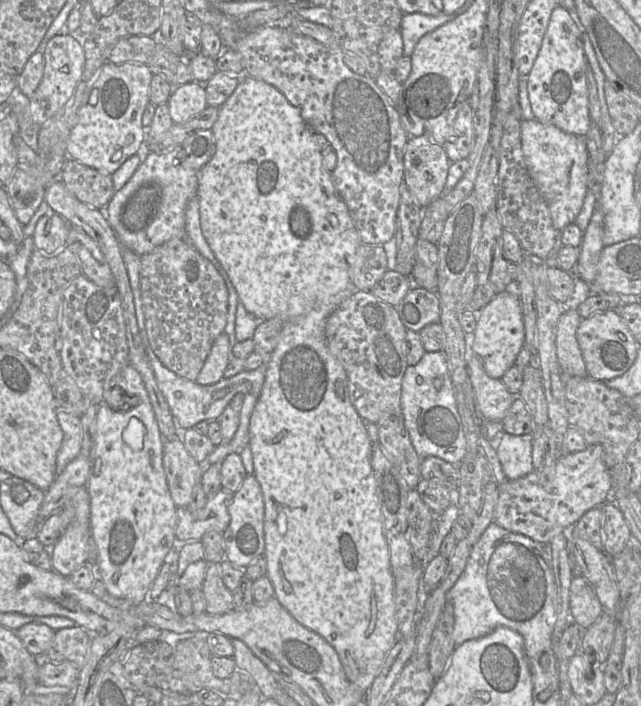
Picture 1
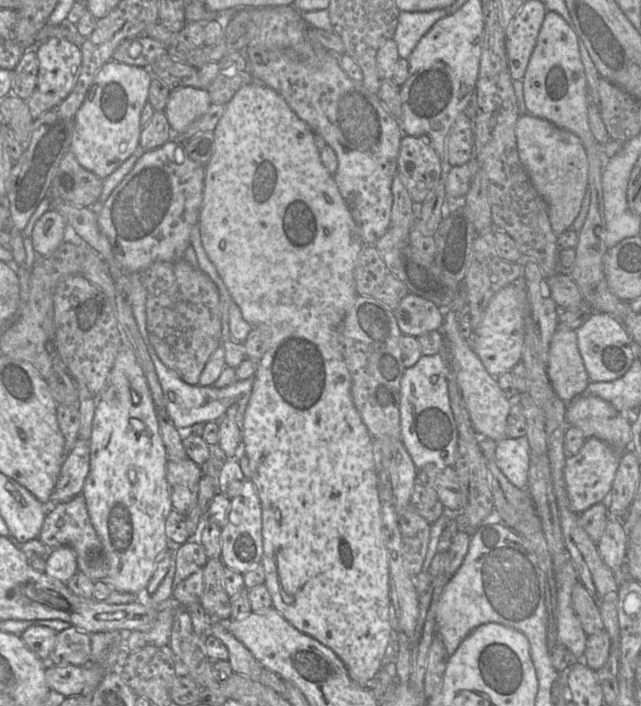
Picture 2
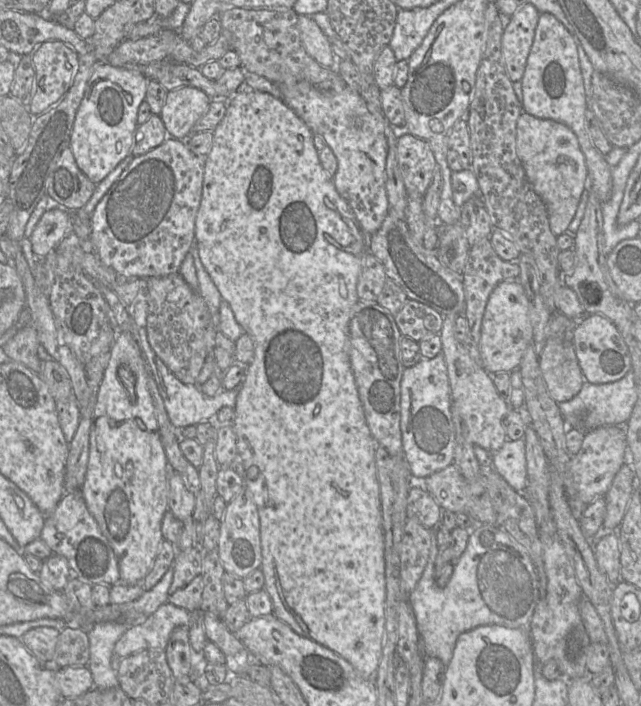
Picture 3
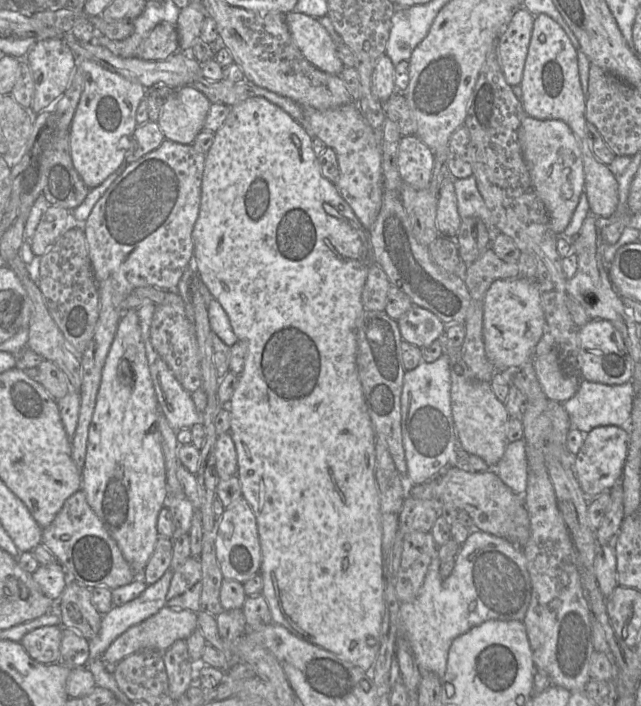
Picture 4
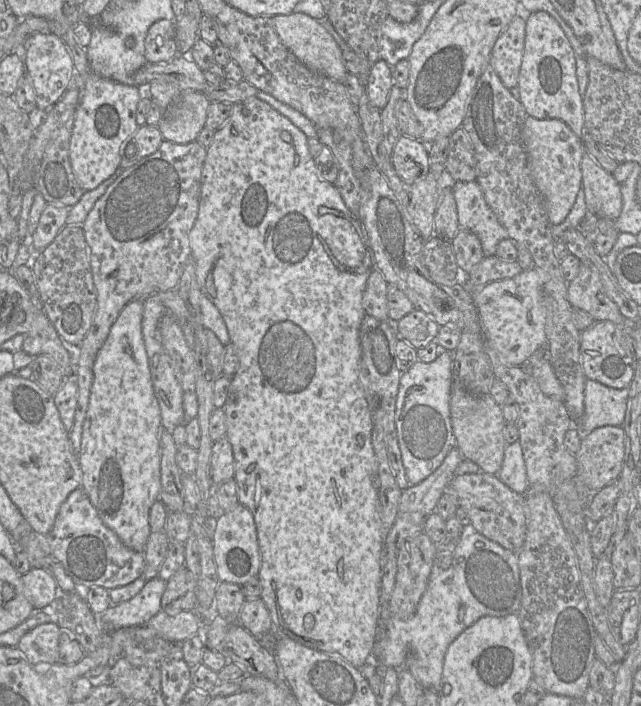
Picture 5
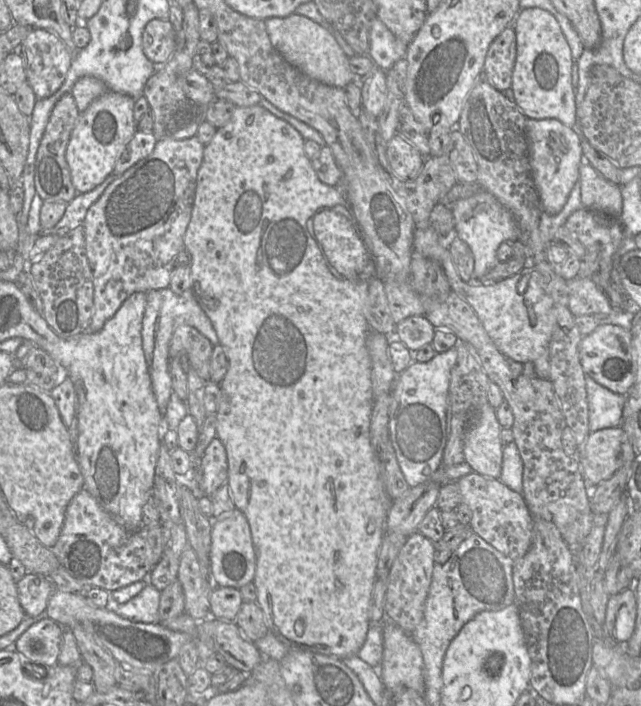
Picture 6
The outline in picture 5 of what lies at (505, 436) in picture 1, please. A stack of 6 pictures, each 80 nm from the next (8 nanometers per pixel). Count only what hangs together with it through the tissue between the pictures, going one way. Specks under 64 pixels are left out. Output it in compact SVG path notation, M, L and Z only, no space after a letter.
M519 441L505 447L504 458L498 478L512 491L524 494L528 488L526 464Z

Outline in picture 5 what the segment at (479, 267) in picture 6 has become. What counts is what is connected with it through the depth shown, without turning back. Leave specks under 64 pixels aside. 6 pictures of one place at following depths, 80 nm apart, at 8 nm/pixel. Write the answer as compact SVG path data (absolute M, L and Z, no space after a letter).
M476 181L456 182L453 195L460 228L479 238L484 257L495 255L498 243L508 235L486 203L479 184Z

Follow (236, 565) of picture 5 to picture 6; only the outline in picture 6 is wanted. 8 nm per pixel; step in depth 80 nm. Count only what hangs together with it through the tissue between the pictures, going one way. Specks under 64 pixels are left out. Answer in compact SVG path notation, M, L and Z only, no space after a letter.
M237 508L212 520L210 570L215 586L240 589L254 580L256 551L251 529L246 516Z

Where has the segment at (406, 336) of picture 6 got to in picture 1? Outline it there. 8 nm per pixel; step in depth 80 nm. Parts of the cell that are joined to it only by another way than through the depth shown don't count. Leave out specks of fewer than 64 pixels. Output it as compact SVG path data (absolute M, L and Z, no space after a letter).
M413 285L396 306L402 324L407 330L418 333L425 326L439 323L440 304L436 292Z

